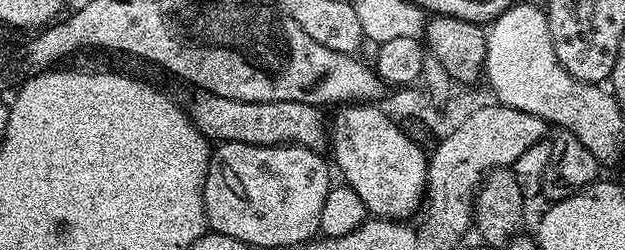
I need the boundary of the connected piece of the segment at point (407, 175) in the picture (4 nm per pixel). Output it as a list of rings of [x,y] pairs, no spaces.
[[[372,103],[341,105],[331,115],[331,147],[333,159],[344,182],[363,200],[370,216],[382,219],[405,219],[418,214],[429,172],[422,144],[411,138],[408,130],[400,131],[395,120]]]

